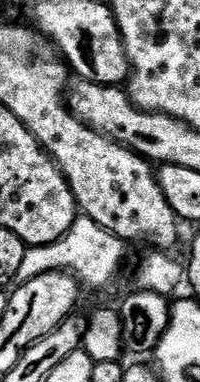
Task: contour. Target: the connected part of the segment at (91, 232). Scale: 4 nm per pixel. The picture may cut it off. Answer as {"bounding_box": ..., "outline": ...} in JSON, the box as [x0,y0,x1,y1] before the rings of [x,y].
{"bounding_box":[17,215,125,289],"outline":[[[79,215],[76,216],[73,227],[60,241],[28,248],[17,271],[17,282],[24,285],[29,283],[29,279],[37,279],[37,275],[66,271],[78,278],[84,286],[92,285],[95,289],[103,289],[118,275],[119,268],[123,265],[123,249],[125,243],[120,237],[115,237],[93,223],[93,219]]]}

